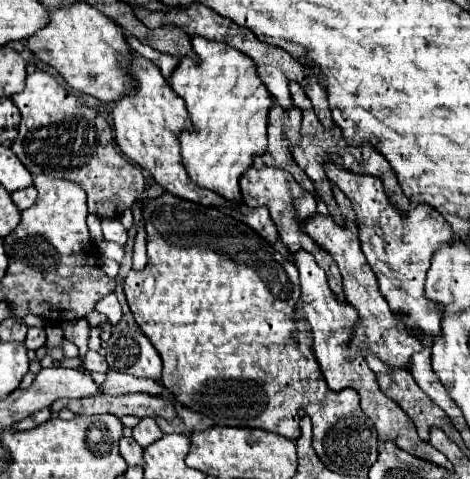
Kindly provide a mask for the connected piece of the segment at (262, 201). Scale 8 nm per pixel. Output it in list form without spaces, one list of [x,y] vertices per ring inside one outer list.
[[[264,166],[260,170],[256,168],[248,168],[246,174],[242,174],[240,178],[240,192],[242,192],[242,198],[244,198],[244,204],[248,206],[268,206],[270,210],[270,216],[278,228],[278,234],[282,238],[282,242],[288,246],[290,252],[296,252],[298,248],[304,248],[308,250],[310,254],[314,254],[316,262],[326,270],[326,276],[330,280],[330,288],[334,288],[334,294],[338,296],[338,300],[344,300],[342,298],[342,280],[340,280],[340,272],[338,272],[338,266],[334,264],[334,258],[322,250],[318,244],[314,244],[314,240],[302,232],[302,220],[306,220],[306,216],[312,216],[316,212],[316,198],[304,190],[290,172],[282,170],[282,168],[276,168],[276,166]]]

